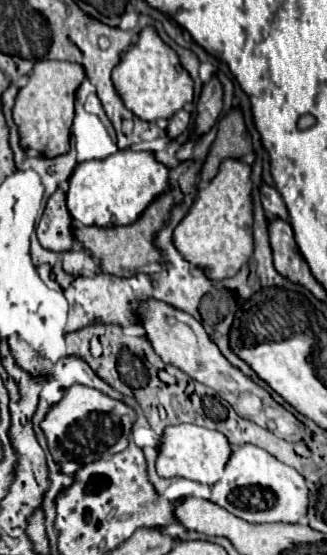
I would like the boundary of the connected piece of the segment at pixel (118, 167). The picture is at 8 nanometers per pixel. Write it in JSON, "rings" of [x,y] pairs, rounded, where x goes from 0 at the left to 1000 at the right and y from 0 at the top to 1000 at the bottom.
{"rings":[[[364,270],[315,292],[235,295],[205,342],[205,375],[217,389],[260,407],[388,407],[419,400],[450,371],[523,342],[523,303],[474,285],[468,274]]]}

